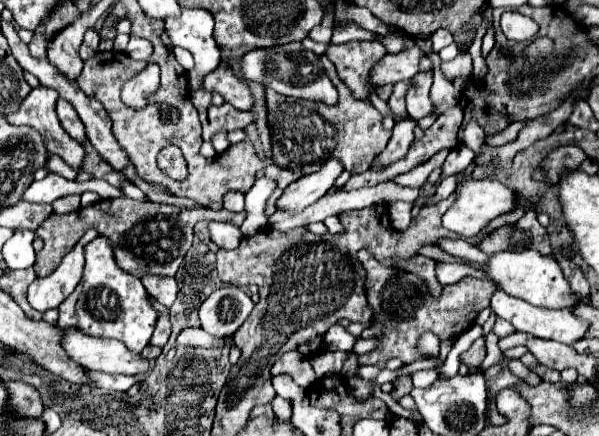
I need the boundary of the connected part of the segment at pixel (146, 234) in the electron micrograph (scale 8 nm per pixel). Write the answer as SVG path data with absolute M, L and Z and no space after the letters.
M108 198L100 200L92 206L80 208L72 214L52 214L36 234L44 240L44 248L36 254L38 260L34 264L34 270L40 278L50 276L62 262L62 258L76 246L76 242L84 236L88 228L98 230L100 236L106 236L112 244L116 264L124 272L132 272L136 278L142 276L174 276L178 266L182 264L186 252L192 246L194 240L194 226L196 222L214 222L214 220L228 220L236 226L242 226L244 214L234 214L228 210L206 210L200 206L184 208L184 206L168 206L168 204L156 204L146 200L132 200L132 198Z

